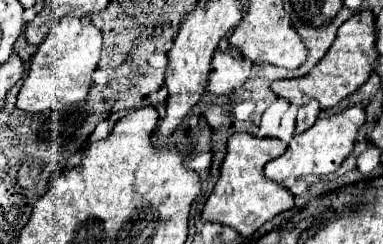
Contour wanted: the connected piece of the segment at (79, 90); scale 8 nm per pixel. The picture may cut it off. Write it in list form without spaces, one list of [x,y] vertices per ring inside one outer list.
[[[62,17],[38,45],[32,57],[28,77],[18,93],[16,107],[28,113],[40,113],[46,109],[64,109],[72,103],[84,101],[92,87],[92,73],[98,67],[102,49],[102,33],[92,25],[76,17]]]

